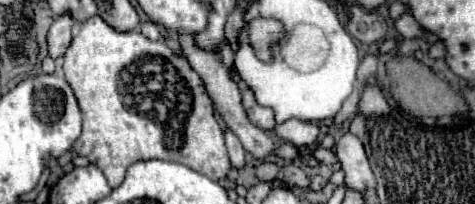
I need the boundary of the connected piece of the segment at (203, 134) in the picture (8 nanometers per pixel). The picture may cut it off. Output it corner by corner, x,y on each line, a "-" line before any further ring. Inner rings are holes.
92,16
78,28
64,54
64,74
84,116
82,134
74,142
74,150
102,168
110,188
120,186
126,168
140,160
178,162
214,182
228,176
232,166
224,134
200,76
160,40
152,42
138,30
112,30
100,16
-
118,74
132,74
132,78
136,78
136,100
148,92
158,106
144,116
134,106
124,106
134,104
128,96
132,88
120,90

